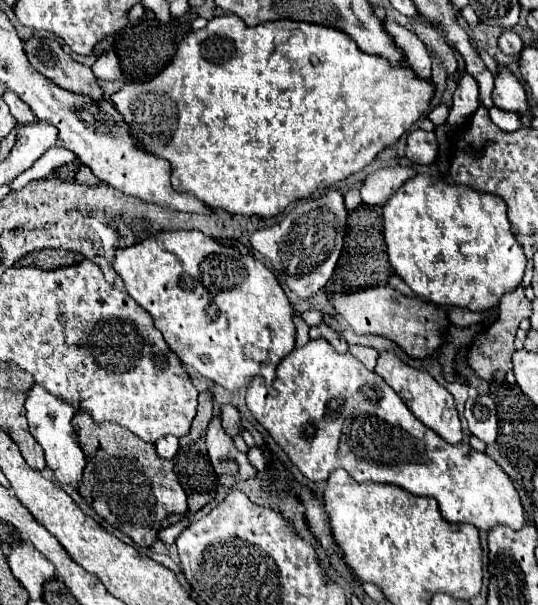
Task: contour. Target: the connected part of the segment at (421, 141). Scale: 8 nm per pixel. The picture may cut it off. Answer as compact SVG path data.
M415 130L407 138L405 156L413 164L431 164L437 158L437 138L435 132Z

